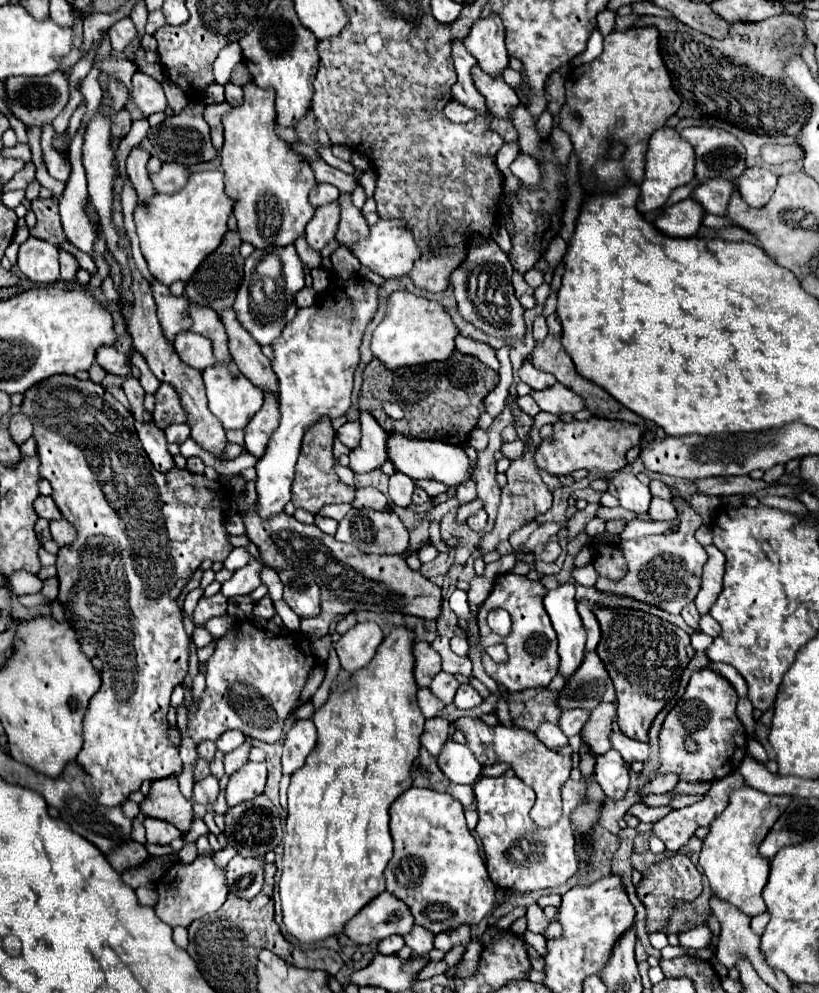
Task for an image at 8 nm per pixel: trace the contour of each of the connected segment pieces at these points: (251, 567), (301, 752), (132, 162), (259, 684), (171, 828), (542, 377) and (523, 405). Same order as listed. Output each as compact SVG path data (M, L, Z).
M250 558L250 562L248 562L244 568L236 570L236 572L232 574L232 578L222 584L222 590L220 590L220 592L222 592L226 598L246 596L246 594L254 592L254 590L260 586L260 576L258 576L260 568L262 568L262 564L256 562L254 558Z
M298 720L290 732L286 734L284 742L284 754L282 754L282 770L286 774L292 774L298 770L306 756L316 746L316 726L312 720Z
M136 146L136 148L132 148L128 162L126 162L128 176L138 192L138 202L146 202L150 196L156 194L148 180L148 170L146 170L148 160L150 160L150 152L146 152L142 146Z
M242 620L234 624L218 642L216 650L206 662L206 690L200 700L198 712L188 718L188 730L192 738L200 744L202 740L216 740L226 730L240 730L246 738L262 740L274 744L280 740L280 732L284 730L284 722L290 712L300 704L300 694L306 686L308 676L316 666L316 658L310 650L310 640L302 632L288 632L282 636L268 638L264 630L256 628L250 620Z
M146 818L144 828L146 828L146 840L152 844L170 844L174 838L182 836L182 832L178 832L174 824L158 818Z
M524 360L524 364L520 366L518 376L520 376L520 380L526 382L532 390L546 390L546 388L550 388L550 386L556 384L556 378L554 378L552 374L534 368L528 360Z
M528 394L528 396L520 396L518 400L516 400L516 404L518 404L518 408L522 410L522 412L526 412L528 416L536 416L538 412L540 412L540 408L538 408L538 404L534 404L534 398Z

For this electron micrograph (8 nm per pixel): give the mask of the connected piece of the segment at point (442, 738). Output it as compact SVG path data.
M430 718L426 720L424 726L424 734L422 734L422 746L432 754L432 756L440 756L442 746L448 742L448 726L450 722L444 718Z

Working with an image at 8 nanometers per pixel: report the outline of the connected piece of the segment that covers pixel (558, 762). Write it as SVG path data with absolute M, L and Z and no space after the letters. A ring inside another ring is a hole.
M460 718L456 720L456 726L466 734L466 744L482 766L506 762L514 768L516 776L536 792L536 802L530 812L532 820L540 828L554 825L562 816L562 784L566 784L566 780L570 778L572 748L564 746L564 748L550 750L542 742L538 742L536 736L526 728L520 728L520 726L506 728L502 724L486 726L478 718Z

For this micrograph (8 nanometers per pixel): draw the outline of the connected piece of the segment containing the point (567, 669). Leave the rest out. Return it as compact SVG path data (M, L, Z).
M570 582L558 584L544 596L544 608L552 620L558 634L558 654L560 654L560 674L570 678L574 670L582 664L586 632L576 612L576 588Z

